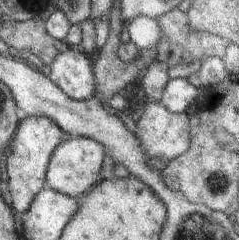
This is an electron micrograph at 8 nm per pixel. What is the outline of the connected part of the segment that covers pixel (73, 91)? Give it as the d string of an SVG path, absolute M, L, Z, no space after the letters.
M65 51L50 64L49 80L57 84L73 100L87 100L95 91L94 71L91 71L85 53Z

